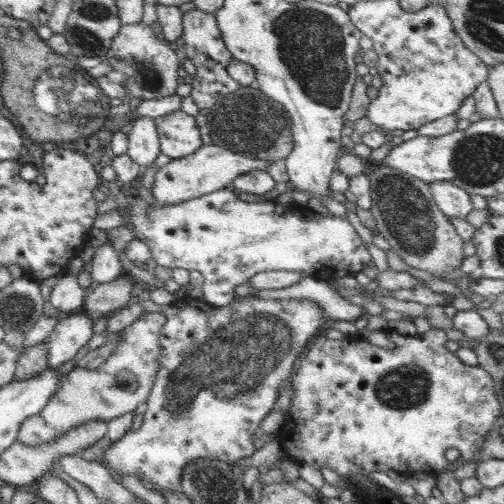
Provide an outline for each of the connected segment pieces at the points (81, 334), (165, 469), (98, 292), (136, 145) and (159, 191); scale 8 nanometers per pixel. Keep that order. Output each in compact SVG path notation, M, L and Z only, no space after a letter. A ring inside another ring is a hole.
M86 314L70 315L58 320L46 341L49 366L57 369L66 361L72 361L94 334L93 325L94 322Z
M184 296L181 299L174 300L170 305L161 305L162 312L166 315L166 324L162 325L162 330L158 335L158 342L161 345L160 350L160 368L156 371L154 384L147 402L143 405L143 422L137 430L129 430L119 440L110 444L106 452L102 454L102 461L100 464L105 468L112 468L118 476L118 480L124 481L128 476L136 476L136 478L144 485L147 483L154 489L163 489L164 491L180 491L181 477L183 476L184 468L190 462L198 459L208 459L214 461L226 462L228 465L234 465L238 460L244 457L251 456L255 452L254 434L260 428L262 419L276 406L278 400L278 392L282 390L282 384L291 378L295 367L303 356L305 344L318 334L320 328L328 324L328 318L324 309L312 299L306 298L291 298L268 300L252 297L248 299L233 298L226 306L215 307L212 306L202 298L193 298L191 296Z
M122 275L116 280L100 283L87 291L82 308L85 311L102 312L108 316L130 305L130 296L132 281L128 276Z
M150 118L132 119L132 124L134 127L129 132L128 148L125 154L128 154L144 170L152 166L161 153L159 134Z
M213 144L202 145L196 152L172 159L166 165L157 168L151 193L156 202L166 202L167 205L178 204L197 196L222 190L228 184L232 184L236 176L253 170L266 170L266 168L268 168L267 160L244 156Z

